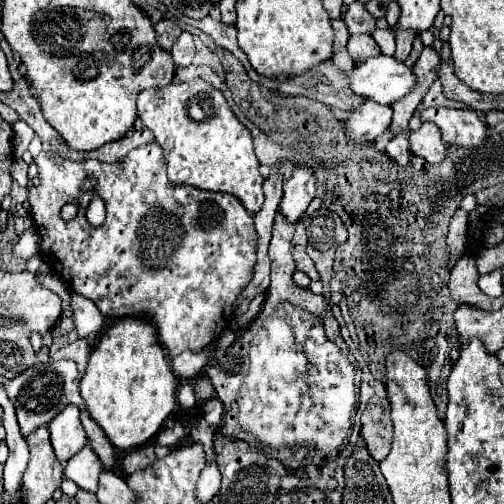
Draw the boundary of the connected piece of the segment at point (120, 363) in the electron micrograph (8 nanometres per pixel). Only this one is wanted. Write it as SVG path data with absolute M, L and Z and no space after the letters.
M146 318L116 320L90 354L86 374L80 382L80 394L90 416L106 432L108 440L122 450L154 440L176 406L176 390L178 378L172 372L154 324Z

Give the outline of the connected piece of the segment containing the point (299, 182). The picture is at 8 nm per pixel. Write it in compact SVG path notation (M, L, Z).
M296 166L292 176L284 182L284 196L280 202L280 210L290 222L298 222L314 196L316 196L314 170L308 166Z

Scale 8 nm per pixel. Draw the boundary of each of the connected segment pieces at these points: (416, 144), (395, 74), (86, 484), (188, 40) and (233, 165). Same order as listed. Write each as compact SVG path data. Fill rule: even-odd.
M422 122L416 132L410 132L410 150L422 156L428 164L438 164L444 160L448 146L442 142L438 126L432 122Z
M394 56L370 58L350 72L350 88L378 104L392 104L408 96L414 84L414 70Z
M84 446L66 464L64 476L74 480L78 484L78 488L88 490L88 492L96 492L98 490L98 478L102 474L102 470L104 470L104 466L98 460L98 454L90 446Z
M182 32L170 50L176 66L190 66L194 58L194 36L190 32Z
M194 78L190 82L178 82L168 84L164 88L150 88L142 90L138 94L138 118L144 122L144 126L154 134L154 140L164 150L164 156L168 160L168 178L172 184L190 184L200 190L212 190L212 192L226 192L236 196L244 208L250 214L256 214L258 208L264 204L264 192L262 192L262 174L258 172L258 158L252 148L250 130L234 116L230 110L226 98L220 90L216 90L210 82L202 78Z

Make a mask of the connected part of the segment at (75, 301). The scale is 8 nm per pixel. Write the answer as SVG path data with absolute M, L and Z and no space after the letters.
M70 292L70 308L72 308L74 330L80 338L96 334L102 328L104 318L92 300L88 300L76 292Z

